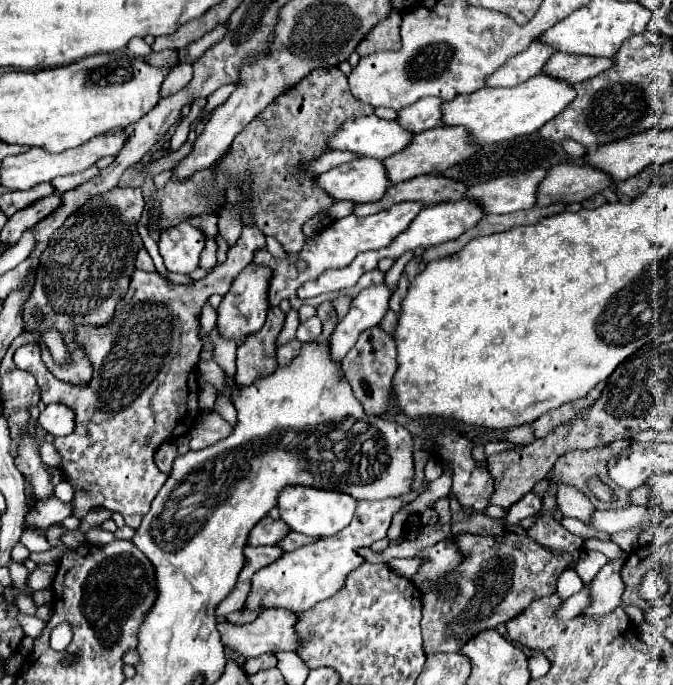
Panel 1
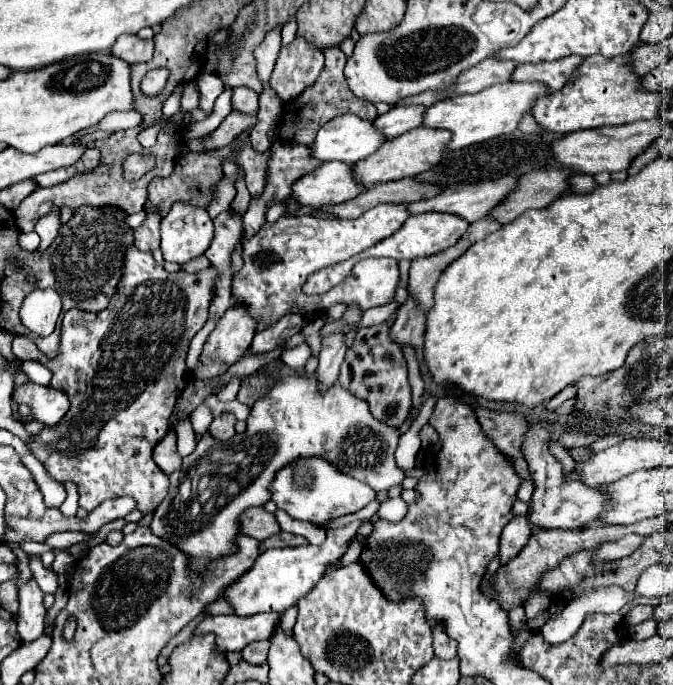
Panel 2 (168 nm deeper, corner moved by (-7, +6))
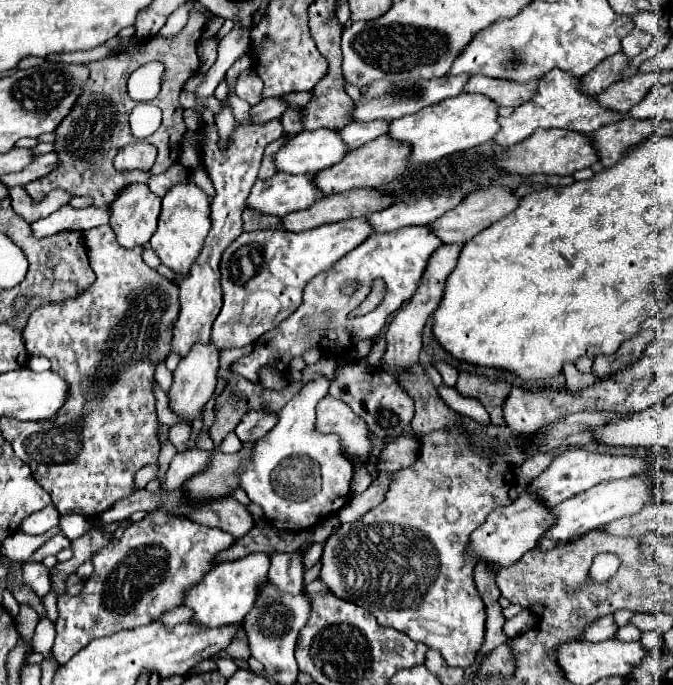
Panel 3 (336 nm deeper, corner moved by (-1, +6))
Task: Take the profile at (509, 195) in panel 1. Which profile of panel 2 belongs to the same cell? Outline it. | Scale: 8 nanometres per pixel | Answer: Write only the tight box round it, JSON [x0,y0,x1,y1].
[405,176,517,224]

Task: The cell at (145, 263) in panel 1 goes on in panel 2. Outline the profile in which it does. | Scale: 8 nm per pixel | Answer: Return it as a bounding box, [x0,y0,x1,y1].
[133,212,161,252]

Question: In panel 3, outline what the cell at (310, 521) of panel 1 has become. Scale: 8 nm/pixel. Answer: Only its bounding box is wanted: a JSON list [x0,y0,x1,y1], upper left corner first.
[239,374,353,530]

